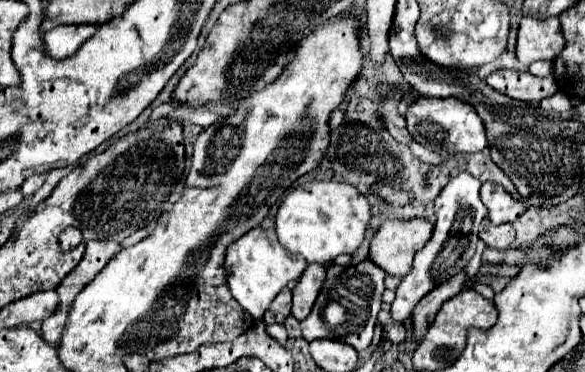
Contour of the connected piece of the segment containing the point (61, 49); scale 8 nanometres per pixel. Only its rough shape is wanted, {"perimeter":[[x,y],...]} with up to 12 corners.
{"perimeter":[[58,25],[44,33],[48,55],[64,59],[94,35],[96,25]]}

